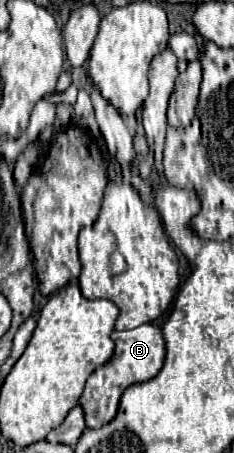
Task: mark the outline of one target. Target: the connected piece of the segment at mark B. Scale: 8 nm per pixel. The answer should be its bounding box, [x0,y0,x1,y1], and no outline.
[79,324,165,430]

